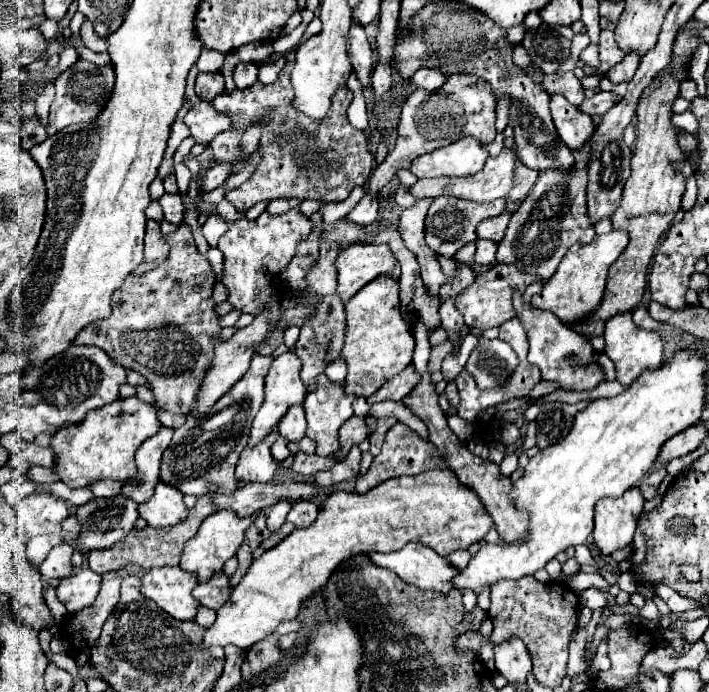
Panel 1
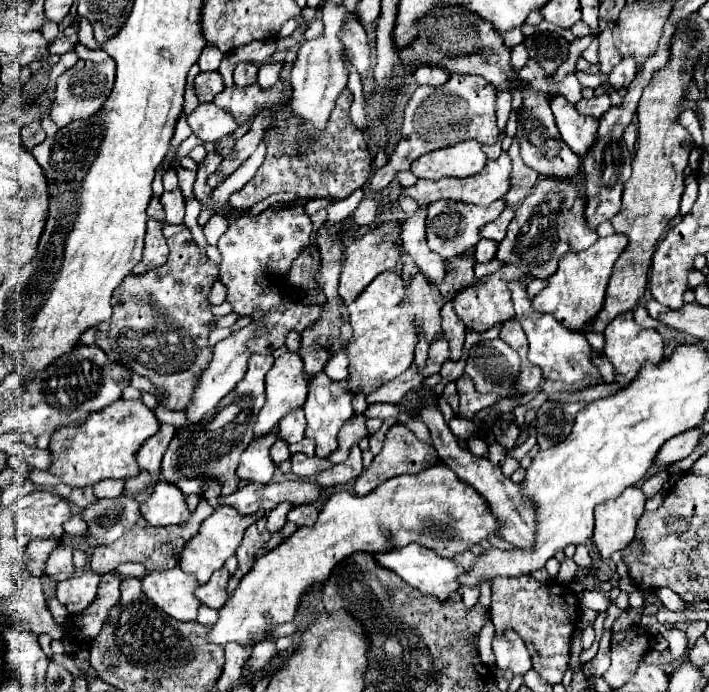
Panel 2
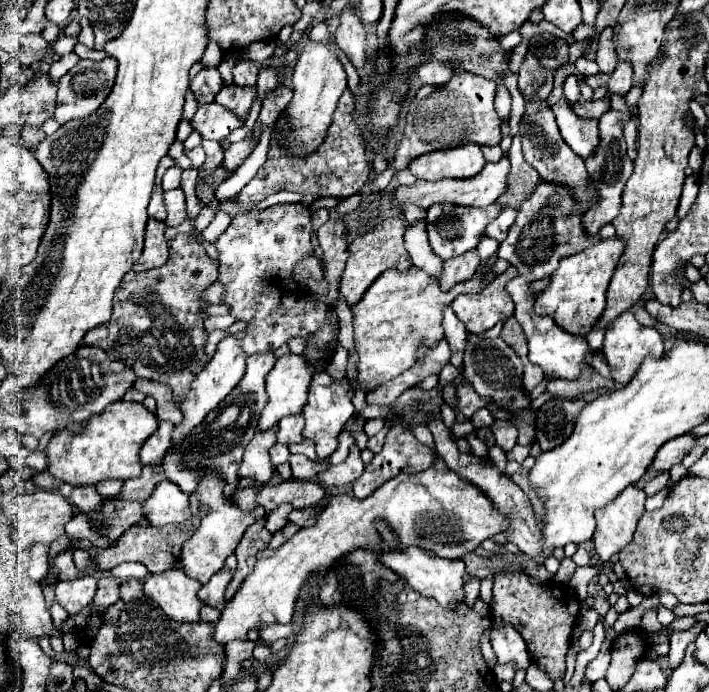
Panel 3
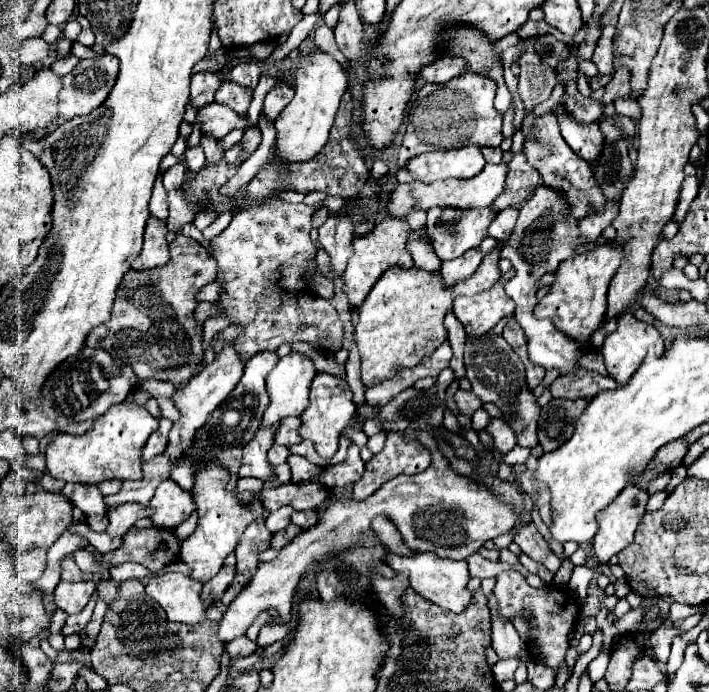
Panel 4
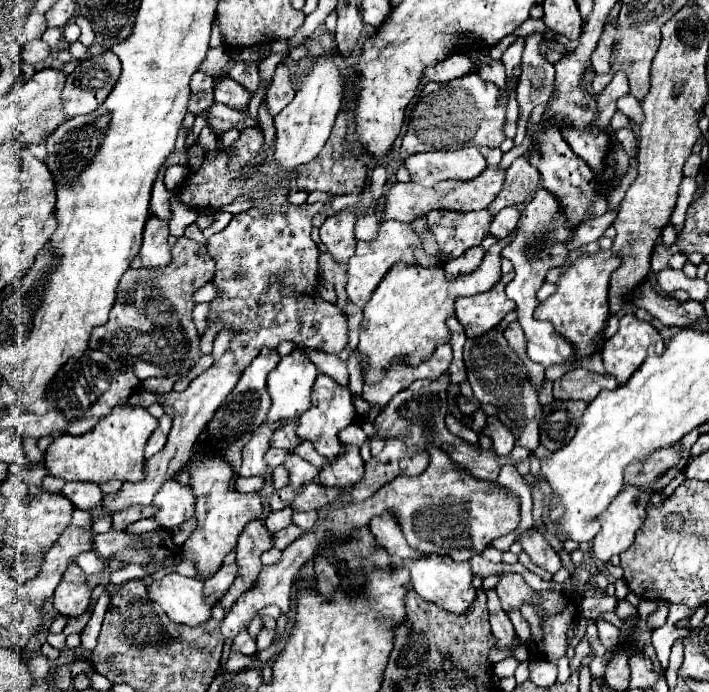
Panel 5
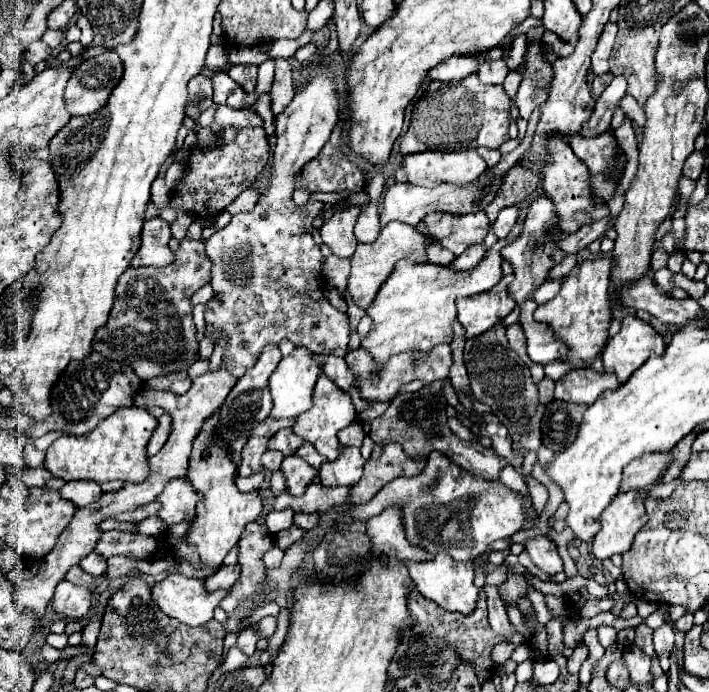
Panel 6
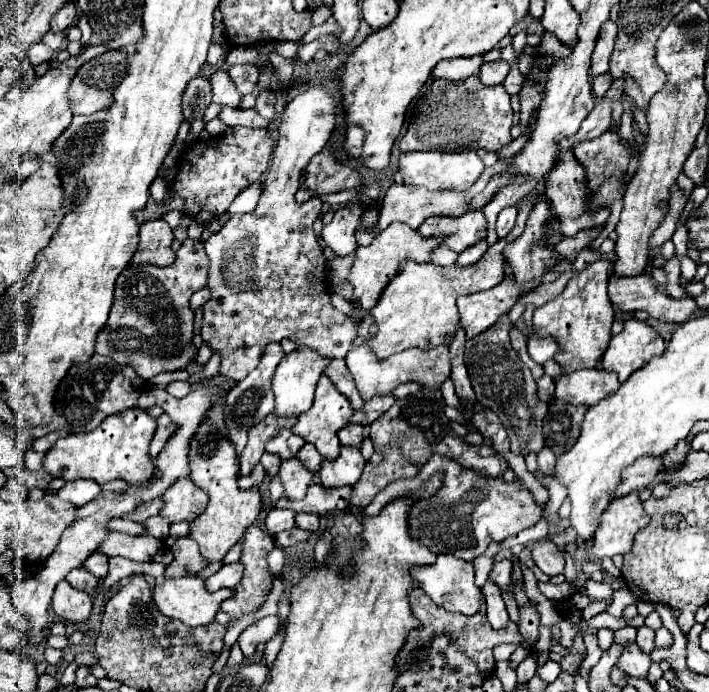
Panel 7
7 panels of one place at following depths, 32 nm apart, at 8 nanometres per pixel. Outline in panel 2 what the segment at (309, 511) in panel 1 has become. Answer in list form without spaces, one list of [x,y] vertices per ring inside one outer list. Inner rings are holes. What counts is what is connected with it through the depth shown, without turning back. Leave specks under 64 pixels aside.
[[[304,504],[304,508],[292,508],[288,514],[288,520],[294,522],[296,526],[312,526],[316,522],[318,508],[314,504]]]

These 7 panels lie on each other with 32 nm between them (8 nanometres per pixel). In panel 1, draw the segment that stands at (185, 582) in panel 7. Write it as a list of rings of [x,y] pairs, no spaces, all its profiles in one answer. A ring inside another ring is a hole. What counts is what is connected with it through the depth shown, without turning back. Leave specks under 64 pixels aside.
[[[162,566],[152,568],[142,576],[142,594],[154,600],[164,612],[176,620],[194,620],[200,602],[192,596],[196,588],[196,576],[182,568]]]

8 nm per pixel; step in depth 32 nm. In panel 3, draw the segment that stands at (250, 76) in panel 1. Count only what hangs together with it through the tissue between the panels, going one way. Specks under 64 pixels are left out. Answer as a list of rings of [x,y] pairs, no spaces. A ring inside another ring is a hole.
[[[242,60],[234,66],[232,70],[232,76],[234,76],[234,82],[238,86],[256,86],[256,78],[258,78],[258,72],[260,72],[262,64],[258,62],[252,62],[252,60]]]

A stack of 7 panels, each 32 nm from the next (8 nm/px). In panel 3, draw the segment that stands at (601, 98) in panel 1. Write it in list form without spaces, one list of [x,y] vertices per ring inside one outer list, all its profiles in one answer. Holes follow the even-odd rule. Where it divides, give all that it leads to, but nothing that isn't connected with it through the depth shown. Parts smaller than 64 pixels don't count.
[[[580,96],[576,102],[570,102],[570,108],[580,118],[590,118],[590,120],[594,118],[594,120],[598,120],[610,108],[610,104],[608,104],[606,98],[602,98],[602,100],[584,100]]]

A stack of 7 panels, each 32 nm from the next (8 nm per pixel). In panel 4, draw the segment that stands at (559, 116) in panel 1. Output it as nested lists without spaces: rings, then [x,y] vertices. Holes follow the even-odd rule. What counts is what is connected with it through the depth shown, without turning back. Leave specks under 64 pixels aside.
[[[560,116],[558,124],[568,146],[582,160],[596,162],[600,158],[600,150],[604,148],[604,136],[596,122],[582,126],[582,124],[576,124],[576,120],[572,120],[570,116]]]

